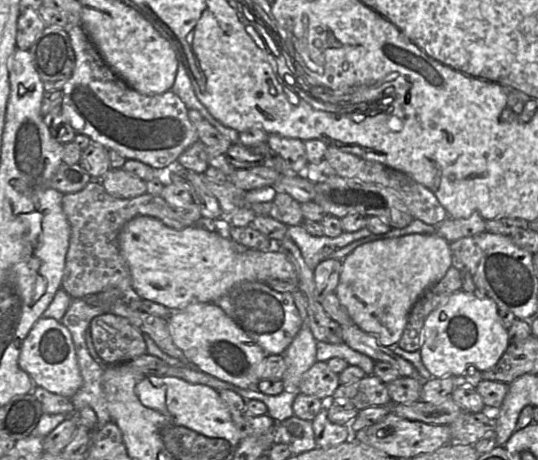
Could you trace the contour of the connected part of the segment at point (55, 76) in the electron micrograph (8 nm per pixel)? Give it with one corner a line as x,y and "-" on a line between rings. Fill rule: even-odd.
46,26
28,51
44,90
62,92
76,59
67,31
59,26

